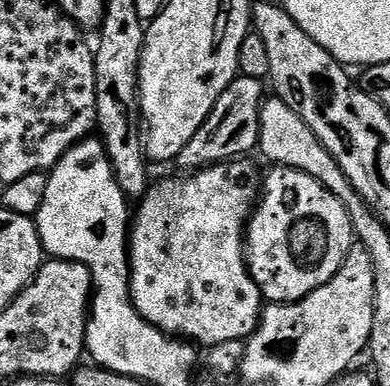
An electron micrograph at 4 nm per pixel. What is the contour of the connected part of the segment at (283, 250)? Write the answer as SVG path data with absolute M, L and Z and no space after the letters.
M272 166L267 170L268 177L265 180L263 177L262 193L248 224L248 272L260 287L260 295L265 301L273 304L293 304L294 301L318 290L318 286L330 282L330 278L338 274L346 254L354 243L354 233L342 202L337 196L330 194L330 190L322 186L322 182L310 178L310 174L302 174L302 170L293 168Z

